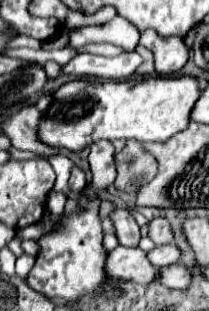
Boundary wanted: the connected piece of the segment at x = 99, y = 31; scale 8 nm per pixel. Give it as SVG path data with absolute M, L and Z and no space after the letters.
M114 17L104 25L70 29L70 45L82 47L86 43L112 43L124 51L136 51L140 33L122 17Z

